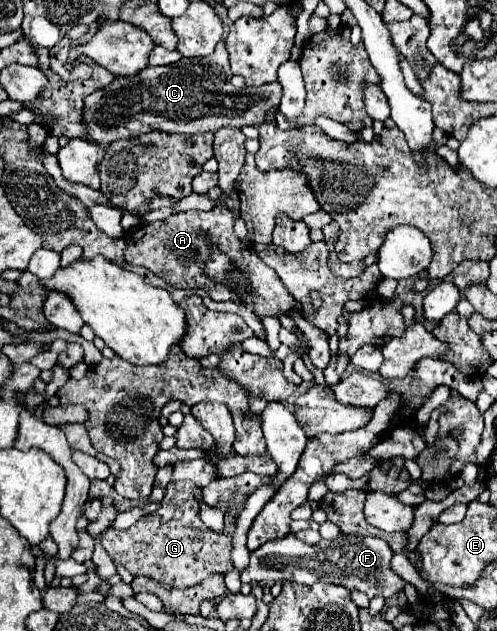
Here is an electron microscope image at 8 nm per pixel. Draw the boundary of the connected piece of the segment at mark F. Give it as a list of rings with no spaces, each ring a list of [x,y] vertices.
[[[288,534],[278,540],[270,540],[262,544],[258,550],[250,554],[250,564],[242,570],[242,582],[262,582],[262,580],[294,580],[302,584],[314,582],[334,582],[344,588],[356,588],[364,592],[368,598],[374,596],[396,596],[396,592],[404,586],[402,578],[390,570],[392,548],[380,538],[368,536],[344,536],[340,540],[320,540],[310,546],[298,540],[294,534]]]

